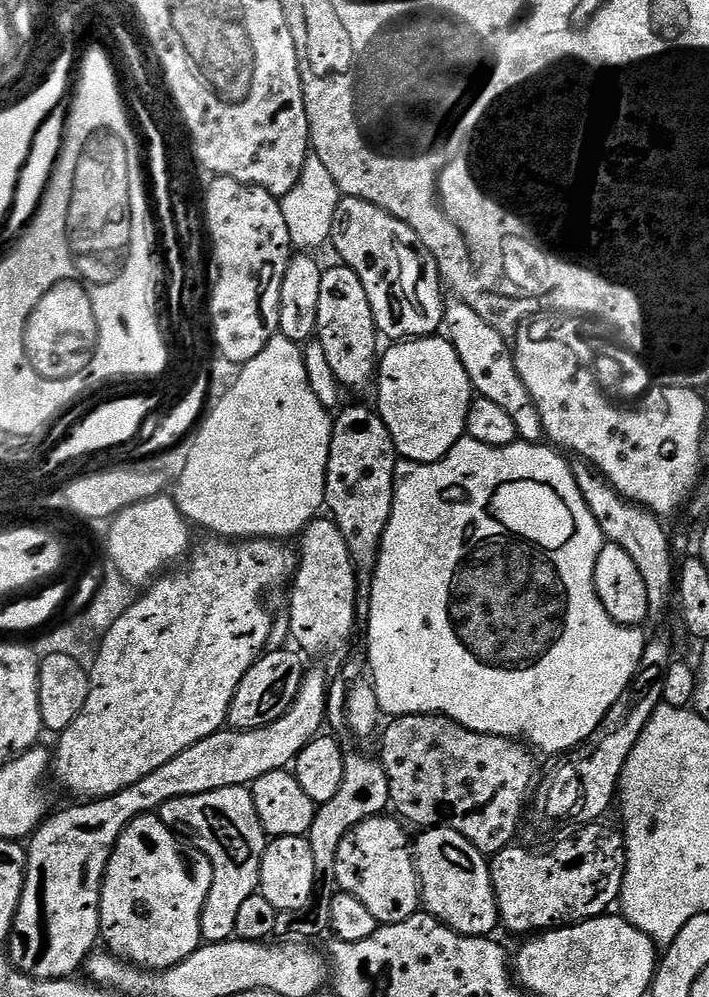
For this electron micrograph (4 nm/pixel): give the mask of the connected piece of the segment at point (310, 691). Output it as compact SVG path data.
M309 667L304 673L304 681L296 695L296 701L289 706L286 714L282 714L282 718L261 728L221 730L210 734L194 746L182 750L182 754L166 762L166 766L158 766L158 770L146 774L146 778L134 782L134 786L118 794L99 800L76 802L73 808L64 808L61 812L53 811L32 833L26 844L28 861L24 867L24 885L12 919L12 931L6 941L6 955L12 965L36 980L62 980L76 974L79 968L81 971L82 965L92 955L101 939L100 883L104 880L104 871L120 832L128 822L135 816L159 813L160 807L174 798L206 794L210 790L250 786L255 780L262 778L262 774L287 769L295 761L296 755L315 736L321 735L325 727L329 683L329 674L320 668Z

